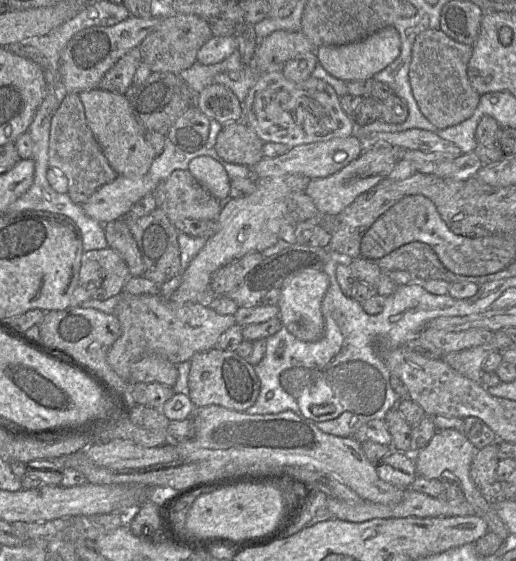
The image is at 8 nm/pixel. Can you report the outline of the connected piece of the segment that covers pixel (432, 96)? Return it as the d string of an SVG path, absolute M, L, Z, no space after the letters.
M429 29L417 35L412 46L409 81L422 114L438 129L459 124L474 113L480 94L471 86L467 67L472 46L457 42L440 29Z

